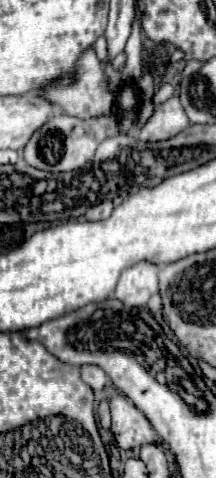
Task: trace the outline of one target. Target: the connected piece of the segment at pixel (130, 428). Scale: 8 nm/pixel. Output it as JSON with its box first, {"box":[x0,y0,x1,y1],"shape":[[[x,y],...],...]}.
{"box":[110,394,162,450],"shape":[[[122,394],[110,400],[112,426],[110,432],[122,450],[136,450],[146,444],[162,444],[148,418]]]}

